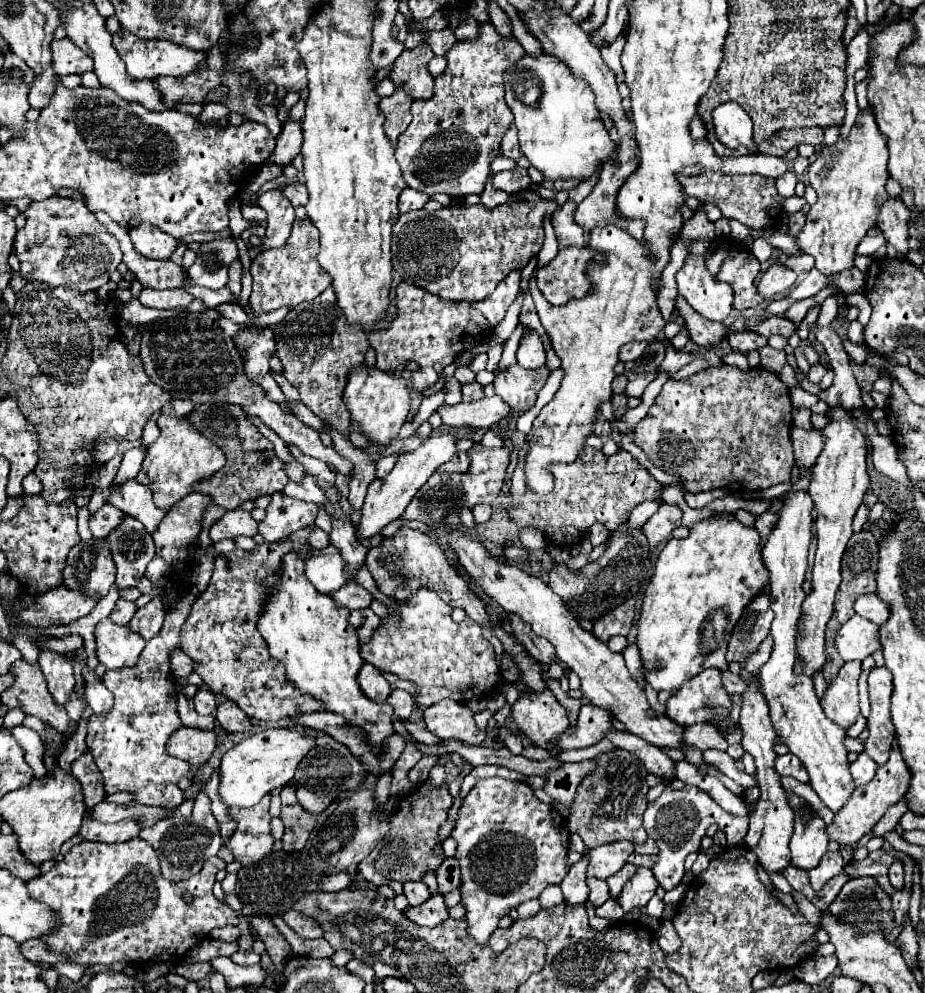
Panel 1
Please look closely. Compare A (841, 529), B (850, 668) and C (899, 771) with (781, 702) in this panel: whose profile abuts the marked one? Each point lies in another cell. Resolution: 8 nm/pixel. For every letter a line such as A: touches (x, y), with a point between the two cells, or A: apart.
A: touches (796, 642)
B: touches (828, 717)
C: touches (846, 801)

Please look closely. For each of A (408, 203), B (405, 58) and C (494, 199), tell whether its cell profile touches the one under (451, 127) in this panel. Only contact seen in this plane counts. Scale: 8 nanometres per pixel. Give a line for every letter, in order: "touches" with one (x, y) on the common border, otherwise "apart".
A: touches (419, 191)
B: touches (431, 96)
C: touches (484, 187)

